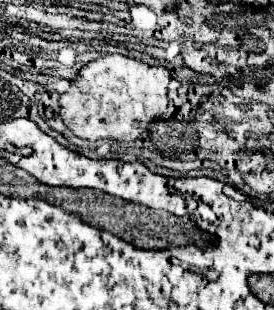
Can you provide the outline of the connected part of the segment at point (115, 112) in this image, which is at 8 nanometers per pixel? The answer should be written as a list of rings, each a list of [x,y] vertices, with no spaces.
[[[100,56],[80,68],[70,88],[60,94],[60,118],[74,136],[96,140],[134,142],[150,122],[160,120],[166,112],[166,88],[170,70],[164,66],[148,66],[128,56]]]

